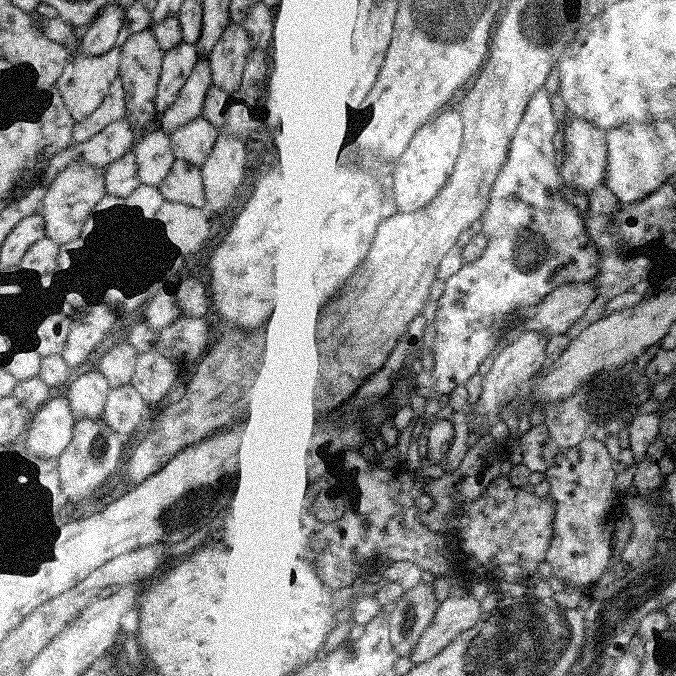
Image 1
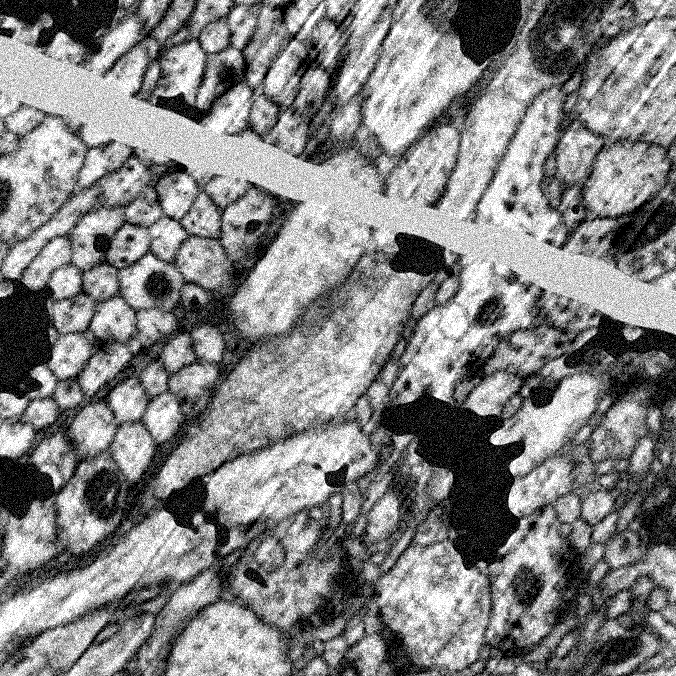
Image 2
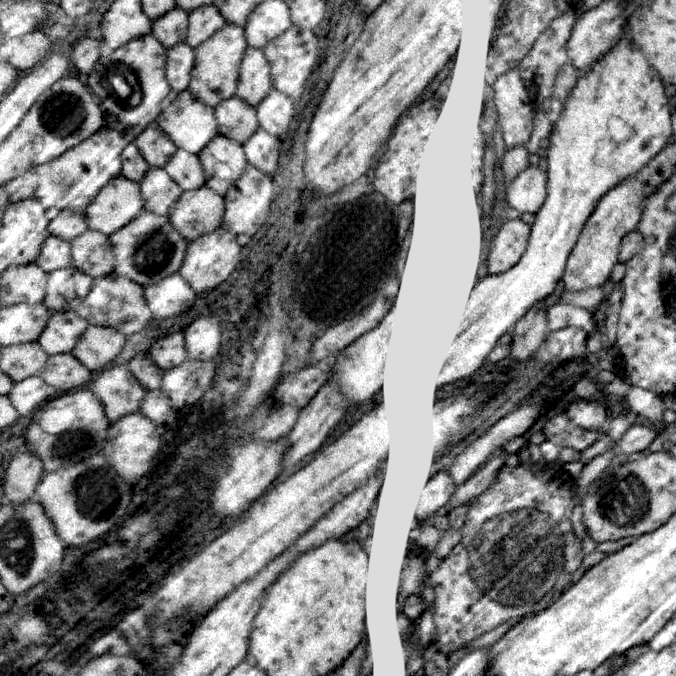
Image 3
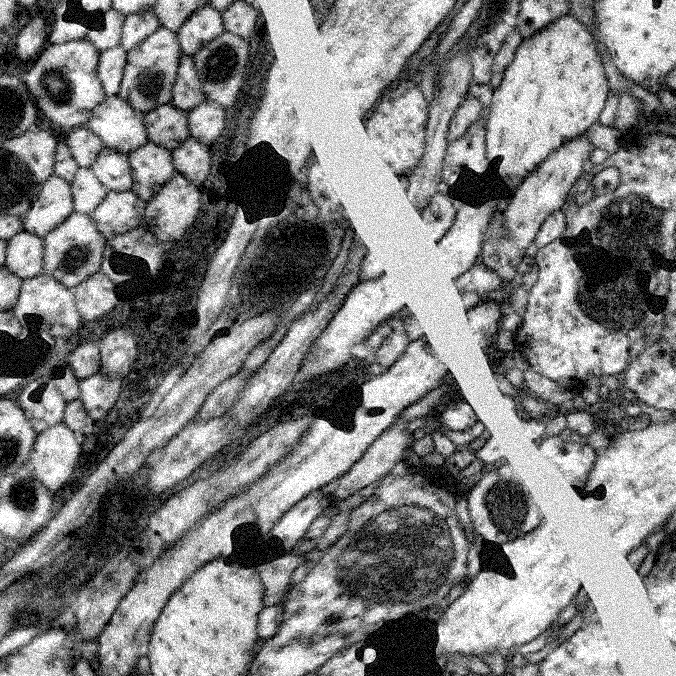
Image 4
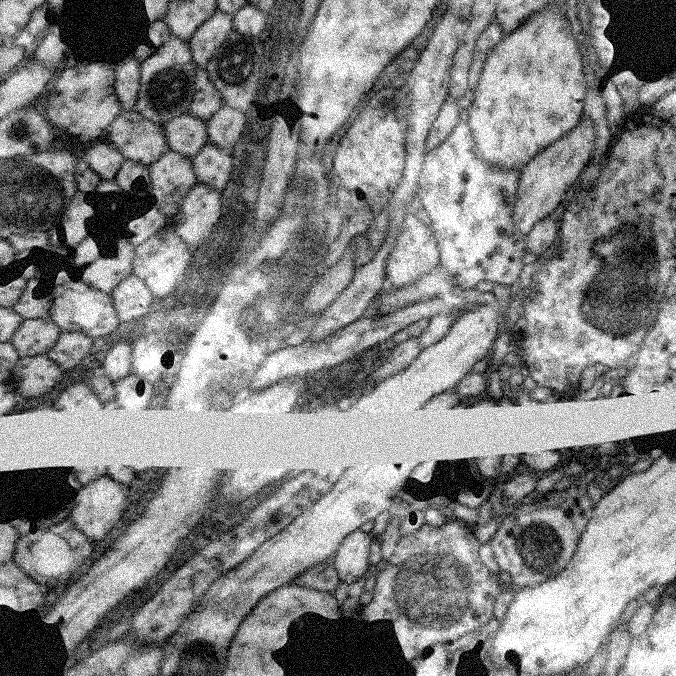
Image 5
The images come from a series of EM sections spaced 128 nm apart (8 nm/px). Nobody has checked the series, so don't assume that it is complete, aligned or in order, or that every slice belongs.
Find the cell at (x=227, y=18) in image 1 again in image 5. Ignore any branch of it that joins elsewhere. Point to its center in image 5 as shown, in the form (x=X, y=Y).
(x=167, y=78)

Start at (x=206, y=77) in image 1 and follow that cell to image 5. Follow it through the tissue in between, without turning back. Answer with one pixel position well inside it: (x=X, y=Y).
(x=141, y=140)

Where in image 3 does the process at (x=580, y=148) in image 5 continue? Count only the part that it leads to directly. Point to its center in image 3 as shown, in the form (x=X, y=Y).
(x=589, y=265)

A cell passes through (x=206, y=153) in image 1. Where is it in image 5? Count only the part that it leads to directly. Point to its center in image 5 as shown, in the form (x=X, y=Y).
(x=173, y=178)

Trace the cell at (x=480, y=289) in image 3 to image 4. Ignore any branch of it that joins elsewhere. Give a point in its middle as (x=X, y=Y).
(x=555, y=90)

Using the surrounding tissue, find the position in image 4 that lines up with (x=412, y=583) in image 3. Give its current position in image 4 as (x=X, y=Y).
(x=267, y=599)

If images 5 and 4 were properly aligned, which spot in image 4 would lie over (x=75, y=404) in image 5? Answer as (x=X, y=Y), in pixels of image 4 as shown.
(x=36, y=409)

